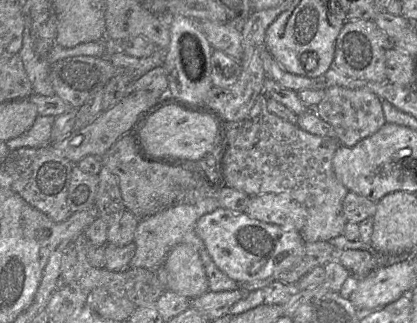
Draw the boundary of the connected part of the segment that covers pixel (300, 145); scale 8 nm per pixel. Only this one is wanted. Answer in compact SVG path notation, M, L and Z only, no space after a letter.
M261 93L255 100L246 117L250 127L239 133L233 143L228 143L223 159L222 175L217 180L218 186L226 186L242 191L249 196L266 193L284 194L299 203L306 212L306 222L301 236L305 242L328 241L343 234L346 218L342 204L349 190L337 179L332 159L340 146L338 138L322 137L302 130L269 112L266 96Z

